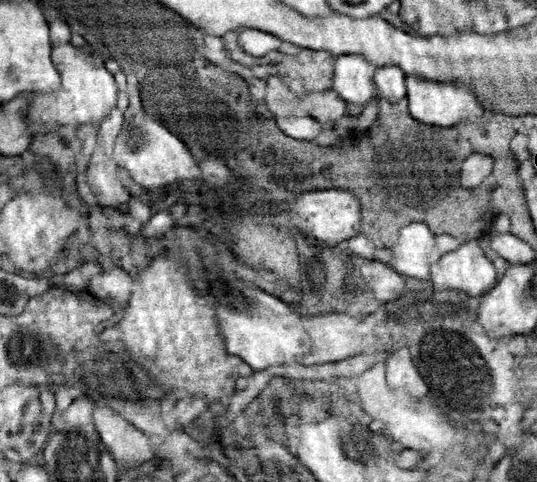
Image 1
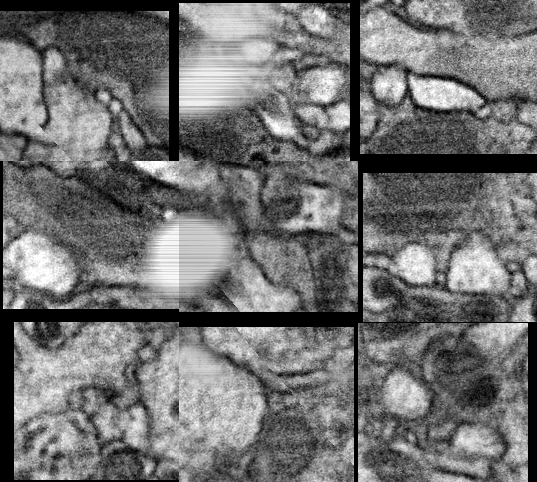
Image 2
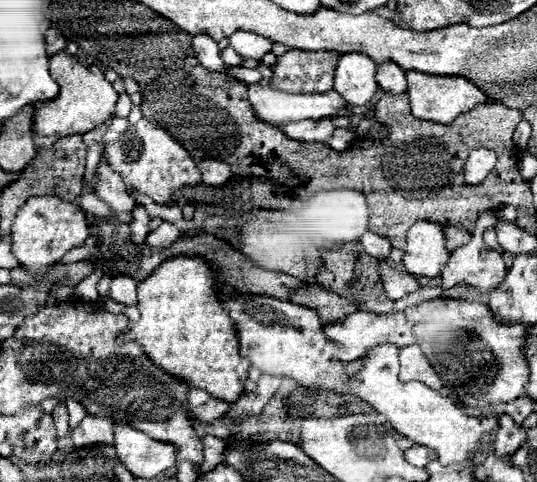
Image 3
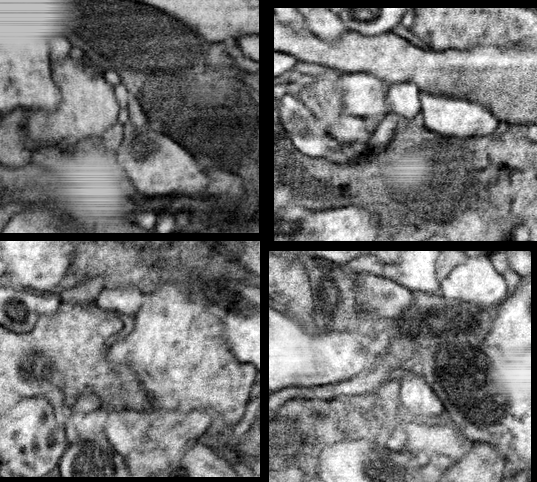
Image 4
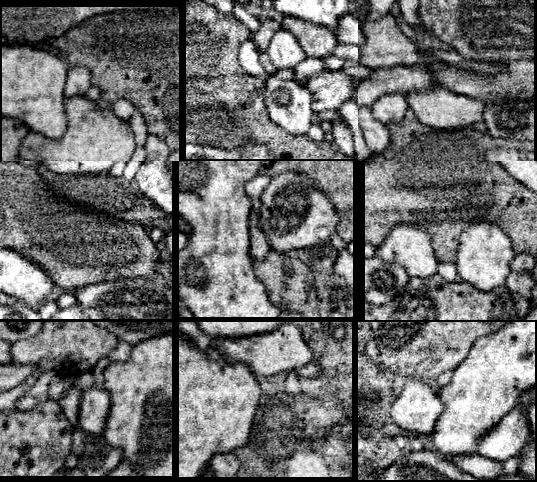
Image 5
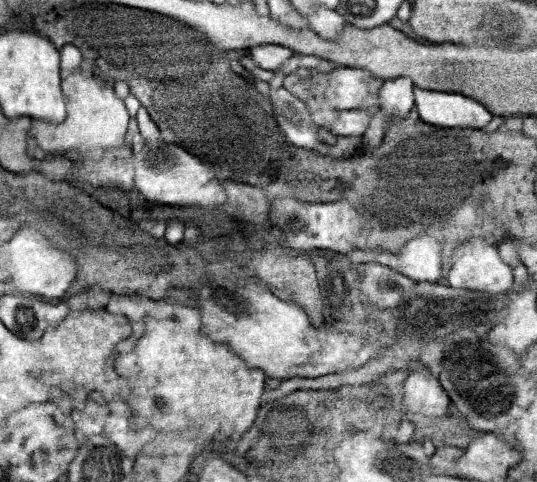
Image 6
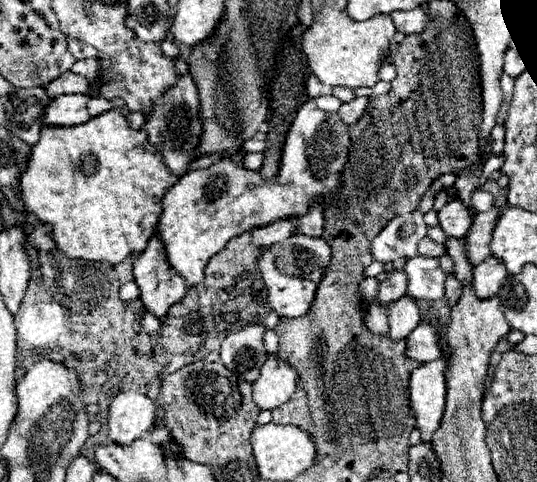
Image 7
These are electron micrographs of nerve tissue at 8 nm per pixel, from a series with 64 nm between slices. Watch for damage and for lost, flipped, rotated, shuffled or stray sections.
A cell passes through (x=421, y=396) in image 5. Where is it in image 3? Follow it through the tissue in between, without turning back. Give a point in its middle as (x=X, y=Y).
(x=414, y=365)

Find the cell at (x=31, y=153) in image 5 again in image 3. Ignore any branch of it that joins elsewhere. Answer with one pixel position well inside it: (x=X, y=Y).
(x=86, y=100)

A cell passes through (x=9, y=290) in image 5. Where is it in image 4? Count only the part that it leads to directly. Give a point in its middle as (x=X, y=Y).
(x=38, y=255)

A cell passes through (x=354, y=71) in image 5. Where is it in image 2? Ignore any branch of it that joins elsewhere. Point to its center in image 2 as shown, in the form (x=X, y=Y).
(x=315, y=59)

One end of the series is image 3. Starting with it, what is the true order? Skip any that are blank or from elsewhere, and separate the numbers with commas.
3, 1, 4, 6, 2, 7, 5

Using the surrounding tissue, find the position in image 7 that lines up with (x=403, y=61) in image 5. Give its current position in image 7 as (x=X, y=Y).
(x=468, y=349)

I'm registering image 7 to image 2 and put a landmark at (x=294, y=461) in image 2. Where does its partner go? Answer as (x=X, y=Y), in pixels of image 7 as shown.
(x=68, y=296)

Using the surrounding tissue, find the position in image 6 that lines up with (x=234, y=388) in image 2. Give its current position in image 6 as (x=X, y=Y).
(x=231, y=375)

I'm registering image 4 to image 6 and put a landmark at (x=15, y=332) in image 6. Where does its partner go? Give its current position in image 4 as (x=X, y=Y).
(x=6, y=326)

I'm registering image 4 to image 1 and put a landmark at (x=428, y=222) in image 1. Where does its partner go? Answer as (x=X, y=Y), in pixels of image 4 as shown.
(x=448, y=235)

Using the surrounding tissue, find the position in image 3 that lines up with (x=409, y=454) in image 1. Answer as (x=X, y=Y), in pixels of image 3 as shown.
(x=424, y=451)

